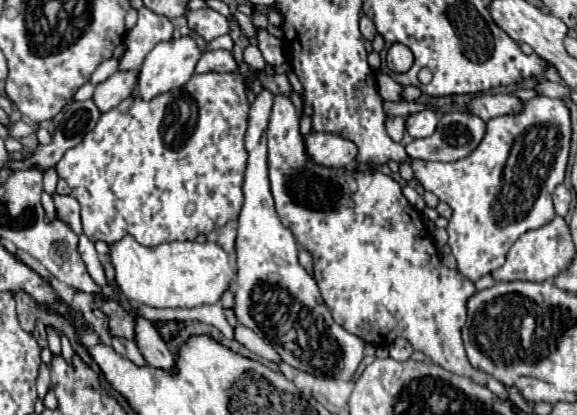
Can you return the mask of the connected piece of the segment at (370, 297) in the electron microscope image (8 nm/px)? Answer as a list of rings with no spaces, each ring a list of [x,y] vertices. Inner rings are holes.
[[[276,95],[274,97],[274,105],[272,105],[270,121],[268,121],[268,169],[270,169],[270,187],[272,187],[274,201],[276,201],[276,211],[278,211],[280,219],[282,219],[282,223],[294,233],[296,241],[304,249],[308,249],[312,253],[312,257],[314,257],[314,279],[318,281],[322,299],[330,307],[332,317],[334,317],[336,323],[340,323],[346,331],[362,337],[366,343],[376,343],[376,345],[382,345],[382,347],[390,345],[396,337],[404,337],[404,339],[410,341],[410,345],[416,351],[422,351],[432,363],[436,363],[436,365],[440,365],[440,367],[444,367],[444,369],[448,369],[452,373],[466,375],[466,377],[470,377],[472,381],[476,381],[480,385],[486,385],[498,397],[508,397],[506,387],[502,383],[498,383],[498,379],[494,379],[492,375],[486,375],[484,371],[478,371],[476,367],[470,367],[470,361],[466,359],[466,349],[464,349],[464,343],[462,343],[462,323],[466,323],[466,303],[468,303],[470,295],[474,295],[478,291],[476,285],[470,279],[464,279],[464,275],[458,269],[448,269],[448,267],[442,265],[442,261],[438,257],[438,251],[434,247],[434,241],[432,241],[430,233],[424,227],[422,215],[406,201],[406,197],[402,195],[400,185],[392,177],[382,175],[382,173],[370,173],[370,171],[356,173],[356,177],[354,177],[354,171],[326,169],[326,167],[320,167],[316,163],[308,163],[306,149],[304,149],[304,139],[302,139],[300,129],[298,129],[298,115],[296,115],[296,109],[294,109],[290,97],[286,97],[286,95]]]

